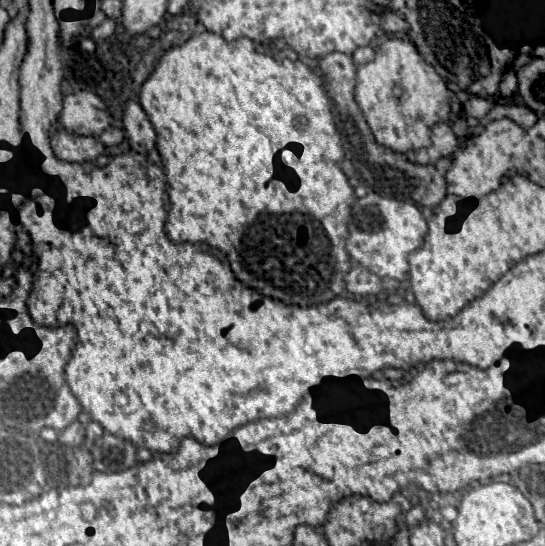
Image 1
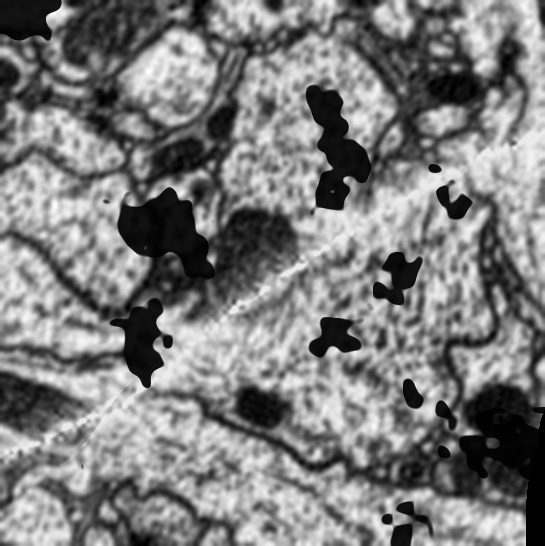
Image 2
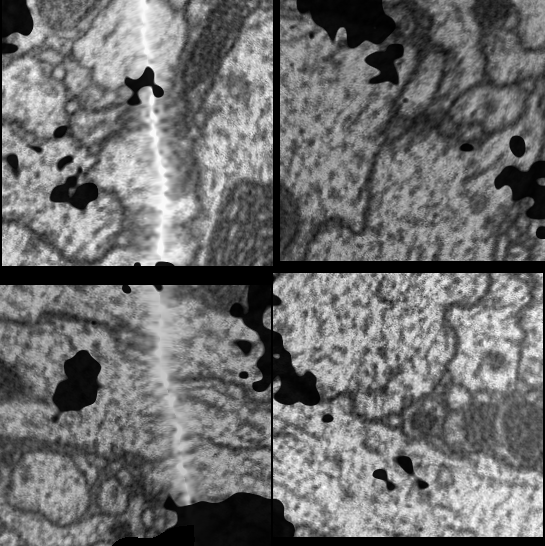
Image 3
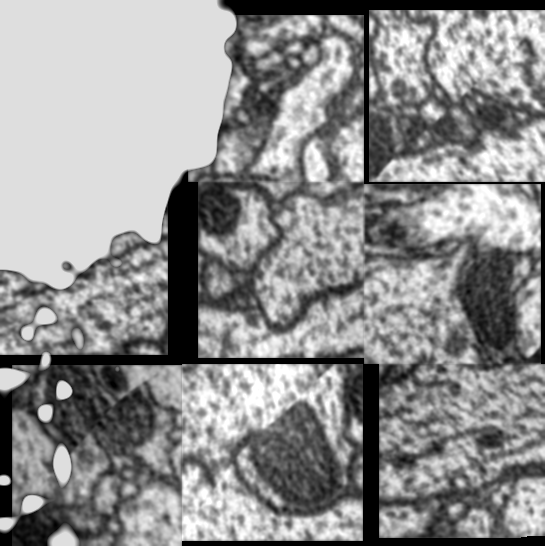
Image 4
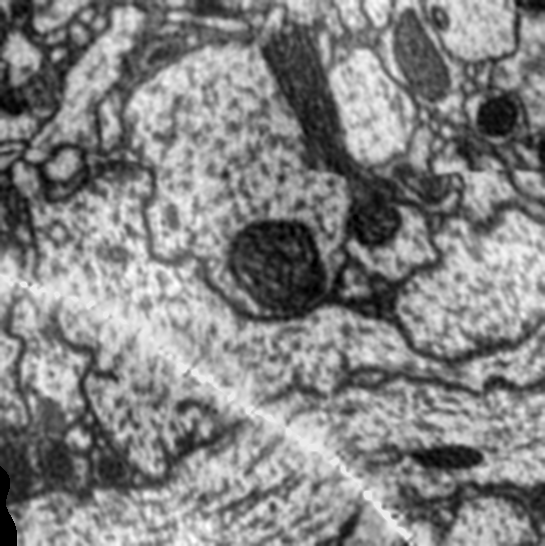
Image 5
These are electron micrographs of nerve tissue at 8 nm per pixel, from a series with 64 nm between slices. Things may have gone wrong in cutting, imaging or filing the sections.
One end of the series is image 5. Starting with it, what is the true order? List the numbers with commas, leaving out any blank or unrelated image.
5, 4, 3, 1, 2

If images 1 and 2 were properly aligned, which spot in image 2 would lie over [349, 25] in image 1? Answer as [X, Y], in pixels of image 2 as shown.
[230, 14]

